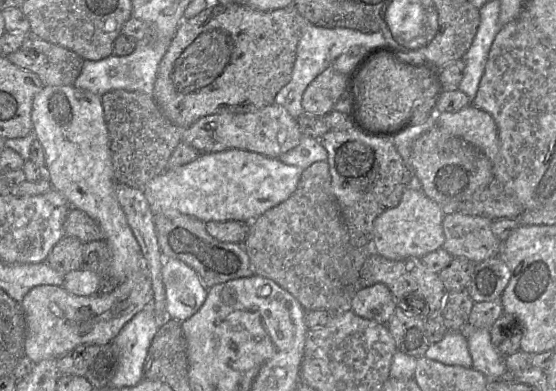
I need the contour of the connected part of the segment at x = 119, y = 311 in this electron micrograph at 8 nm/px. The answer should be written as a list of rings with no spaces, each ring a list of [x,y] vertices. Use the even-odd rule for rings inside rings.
[[[146,262],[146,268],[141,268],[140,270],[138,270],[137,272],[133,273],[131,276],[129,276],[126,280],[124,280],[123,282],[121,282],[116,288],[115,290],[113,290],[112,292],[108,293],[108,294],[94,294],[94,295],[90,295],[90,296],[77,296],[74,294],[69,293],[68,291],[66,291],[63,287],[59,287],[59,286],[53,286],[53,285],[40,285],[40,286],[36,286],[34,288],[32,288],[23,298],[22,302],[21,302],[21,308],[23,310],[24,313],[24,317],[25,317],[25,322],[26,322],[26,333],[25,333],[25,341],[24,341],[24,353],[25,355],[35,363],[38,363],[42,360],[46,360],[46,359],[58,359],[62,356],[64,356],[65,354],[67,354],[68,352],[72,351],[73,349],[75,349],[77,346],[81,345],[81,344],[87,344],[87,343],[93,343],[93,344],[107,344],[110,343],[115,337],[116,335],[120,332],[120,330],[123,328],[123,326],[132,319],[132,317],[137,314],[138,312],[140,312],[141,310],[150,307],[152,308],[152,301],[153,301],[153,292],[152,292],[152,283],[151,283],[151,276],[149,273],[149,270],[147,268],[147,262]]]

